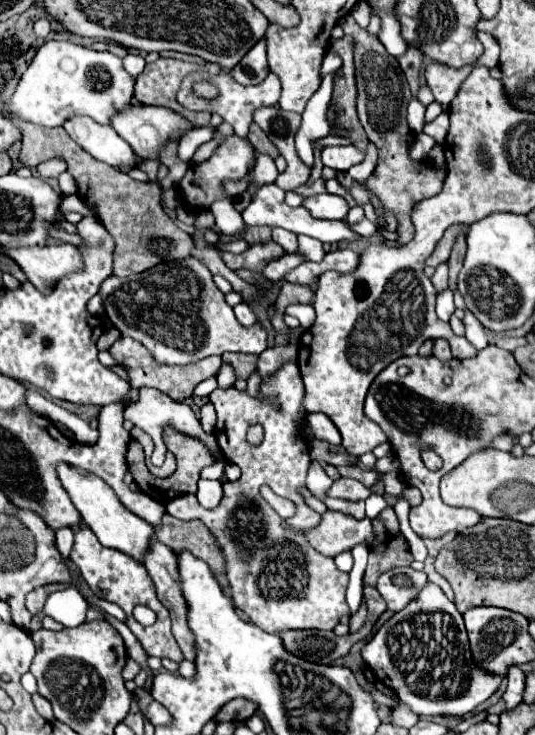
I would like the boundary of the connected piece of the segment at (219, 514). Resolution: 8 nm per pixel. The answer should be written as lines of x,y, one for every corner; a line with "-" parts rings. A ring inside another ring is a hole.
287,363
281,371
277,371
271,381
261,385
261,393
273,397
281,409
277,411
271,403
253,399
245,391
239,393
237,389
215,389
211,393
209,399
217,411
215,437
219,443
243,445
243,473
237,481
223,483
223,499
215,509
201,507
195,495
179,495
167,503
167,513
181,521
199,519
205,523
225,559
231,599
243,613
249,615
251,623
267,633
279,633
283,629
333,629
339,623
339,617
349,613
345,603
349,575
341,573
331,557
319,555
315,549
311,549
303,535
295,535
285,529
285,525
309,529
321,519
321,515
309,509
303,503
303,497
295,491
297,487
305,485
311,463
307,439
303,439
295,427
295,421
305,417
301,403
305,391
297,363
-
251,425
261,425
265,431
265,439
259,447
251,447
245,441
-
261,485
271,487
271,491
279,497
295,501
295,517
281,519
259,495
-
267,573
269,585
261,589
259,579

